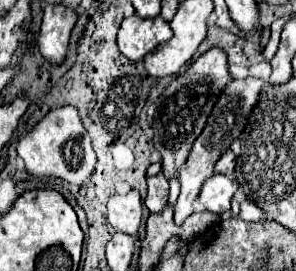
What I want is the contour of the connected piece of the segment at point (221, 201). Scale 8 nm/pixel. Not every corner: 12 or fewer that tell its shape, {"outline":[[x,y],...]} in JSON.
{"outline":[[215,174],[199,200],[213,214],[229,210],[237,184]]}

